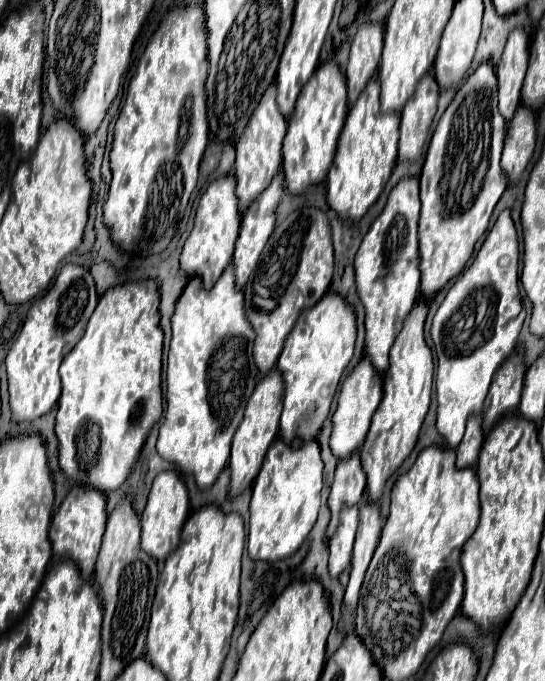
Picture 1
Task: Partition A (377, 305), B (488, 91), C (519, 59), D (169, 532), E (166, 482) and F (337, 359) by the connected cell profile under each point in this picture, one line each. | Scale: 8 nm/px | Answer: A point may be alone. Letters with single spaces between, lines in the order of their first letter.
A
B
C
D E
F

